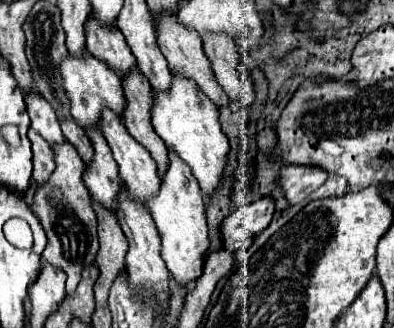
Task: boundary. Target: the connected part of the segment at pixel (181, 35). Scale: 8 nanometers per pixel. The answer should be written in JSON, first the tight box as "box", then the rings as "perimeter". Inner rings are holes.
{"box":[155,16,229,108],"perimeter":[[[159,16],[155,18],[155,26],[157,26],[157,42],[159,42],[159,48],[161,52],[165,54],[167,62],[169,62],[169,70],[171,74],[177,74],[177,76],[189,76],[189,80],[195,80],[197,88],[201,92],[205,92],[205,96],[217,106],[217,108],[223,108],[225,104],[229,104],[229,98],[225,96],[225,92],[221,90],[221,86],[215,82],[213,74],[211,74],[211,68],[209,68],[209,60],[203,52],[203,44],[201,44],[201,38],[197,32],[185,28],[183,24],[179,24],[177,16]]]}

